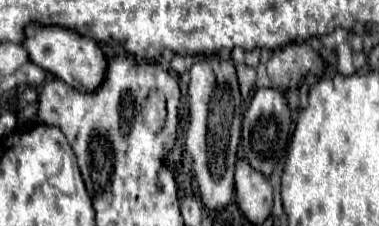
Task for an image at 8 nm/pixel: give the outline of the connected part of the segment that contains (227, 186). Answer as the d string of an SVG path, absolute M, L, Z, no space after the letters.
M194 62L190 68L190 126L186 132L186 152L192 156L192 174L200 190L200 200L208 210L222 210L234 200L234 164L242 126L242 96L232 62Z

